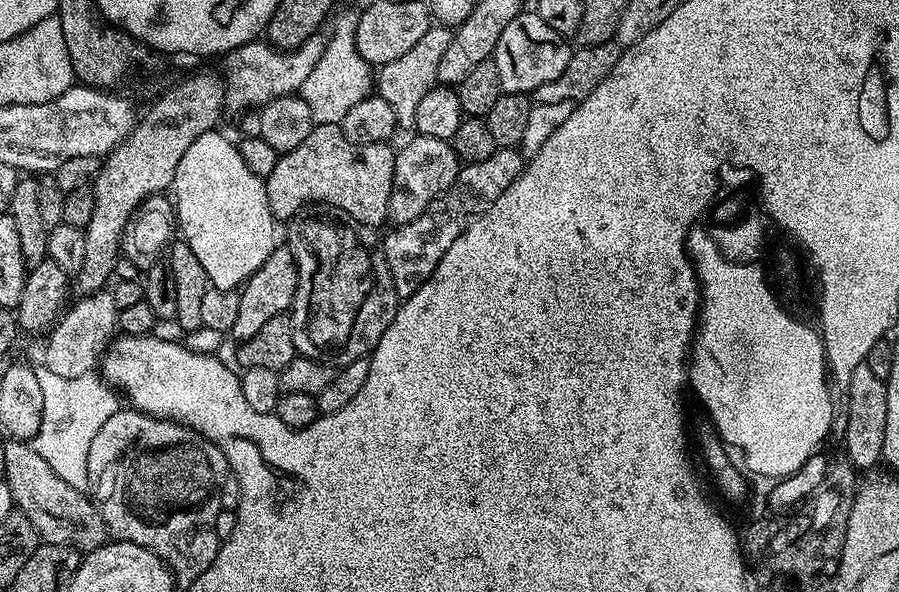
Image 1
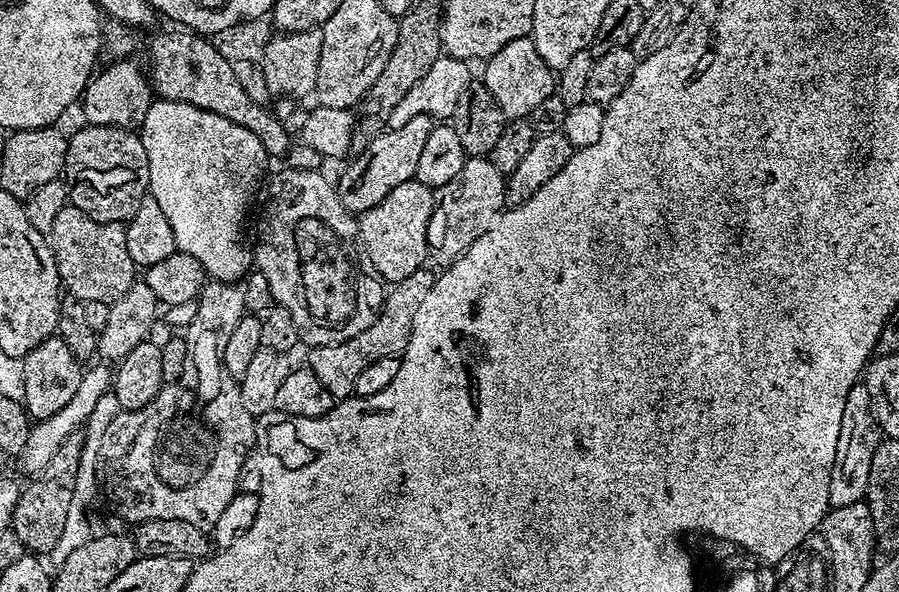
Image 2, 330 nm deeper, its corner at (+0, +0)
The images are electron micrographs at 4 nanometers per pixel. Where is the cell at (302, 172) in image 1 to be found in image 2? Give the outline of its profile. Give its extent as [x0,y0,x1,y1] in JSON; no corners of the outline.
[359,178,433,285]

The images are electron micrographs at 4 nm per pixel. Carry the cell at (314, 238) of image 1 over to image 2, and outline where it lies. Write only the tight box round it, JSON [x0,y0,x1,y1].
[254,167,386,346]

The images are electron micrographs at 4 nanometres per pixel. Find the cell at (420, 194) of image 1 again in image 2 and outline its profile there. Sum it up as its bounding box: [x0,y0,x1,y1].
[426,156,506,266]

